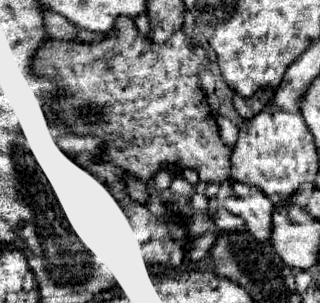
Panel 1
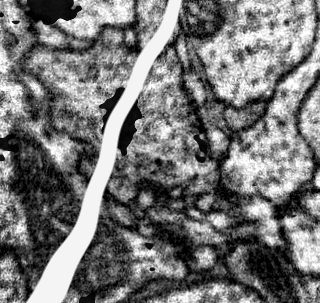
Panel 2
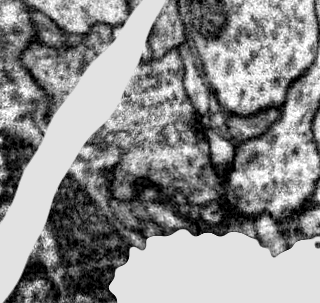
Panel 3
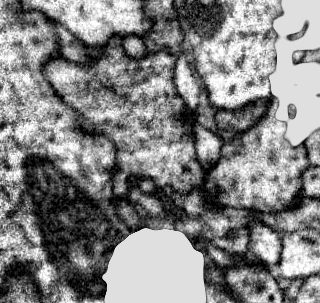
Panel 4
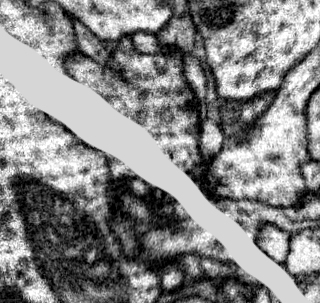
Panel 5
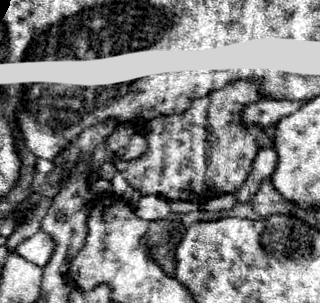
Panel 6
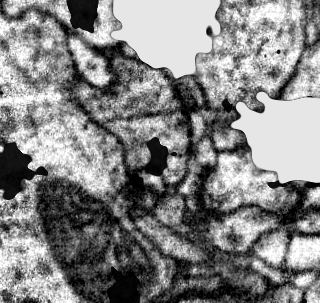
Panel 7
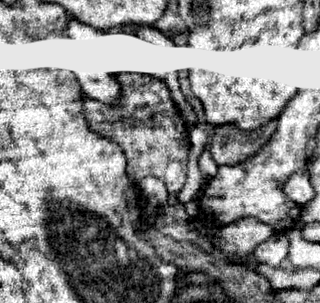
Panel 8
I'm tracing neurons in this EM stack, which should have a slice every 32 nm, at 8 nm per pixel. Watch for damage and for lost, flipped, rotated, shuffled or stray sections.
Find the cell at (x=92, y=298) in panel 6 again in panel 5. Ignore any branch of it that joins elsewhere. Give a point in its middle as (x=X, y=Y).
(x=315, y=175)

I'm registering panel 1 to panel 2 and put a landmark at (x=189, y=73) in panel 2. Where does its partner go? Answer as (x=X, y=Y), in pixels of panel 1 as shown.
(x=199, y=63)

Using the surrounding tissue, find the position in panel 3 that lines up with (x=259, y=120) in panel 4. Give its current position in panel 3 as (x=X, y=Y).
(x=273, y=129)

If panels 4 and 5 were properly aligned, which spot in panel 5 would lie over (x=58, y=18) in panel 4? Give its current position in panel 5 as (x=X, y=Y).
(x=71, y=10)

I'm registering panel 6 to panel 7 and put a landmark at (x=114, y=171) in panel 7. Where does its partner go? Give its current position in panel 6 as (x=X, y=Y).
(x=153, y=107)

